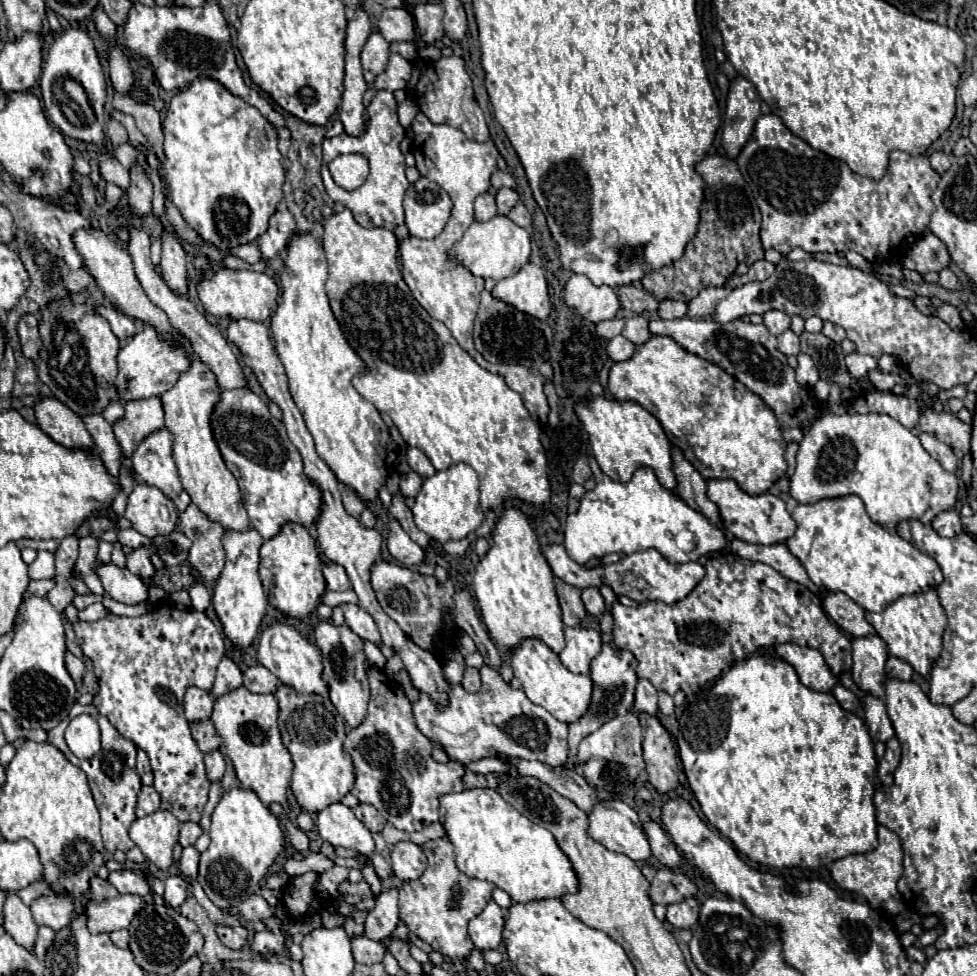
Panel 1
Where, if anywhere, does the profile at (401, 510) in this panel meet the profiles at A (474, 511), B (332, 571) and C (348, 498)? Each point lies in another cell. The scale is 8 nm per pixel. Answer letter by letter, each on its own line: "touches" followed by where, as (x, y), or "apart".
A: touches (419, 528)
B: apart
C: apart

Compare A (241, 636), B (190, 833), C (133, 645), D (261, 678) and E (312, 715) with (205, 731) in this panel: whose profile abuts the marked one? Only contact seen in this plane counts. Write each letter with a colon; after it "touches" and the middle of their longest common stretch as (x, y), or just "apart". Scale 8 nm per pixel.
A: apart
B: apart
C: touches (195, 740)
D: apart
E: apart

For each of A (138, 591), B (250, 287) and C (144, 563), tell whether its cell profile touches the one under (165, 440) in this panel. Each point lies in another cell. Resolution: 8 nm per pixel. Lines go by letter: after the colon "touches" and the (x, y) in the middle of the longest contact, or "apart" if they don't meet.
A: apart
B: apart
C: apart

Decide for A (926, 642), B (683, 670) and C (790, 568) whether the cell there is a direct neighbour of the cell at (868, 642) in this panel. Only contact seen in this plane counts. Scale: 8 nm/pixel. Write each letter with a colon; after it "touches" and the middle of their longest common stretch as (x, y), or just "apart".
A: touches (883, 642)
B: touches (850, 646)
C: apart

